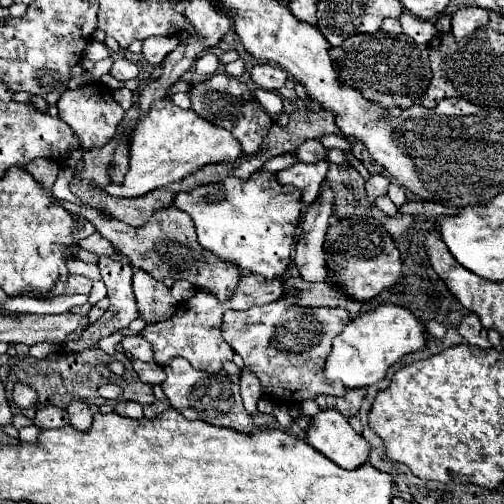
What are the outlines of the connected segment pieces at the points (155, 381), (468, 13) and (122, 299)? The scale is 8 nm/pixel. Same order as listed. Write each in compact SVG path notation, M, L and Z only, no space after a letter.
M133 361L133 369L139 375L143 383L149 385L161 385L165 381L165 371L157 363L143 363L143 361Z
M465 7L451 15L451 33L455 41L471 35L483 25L487 25L487 11L481 7Z
M117 253L113 259L111 257L101 257L99 259L99 267L101 267L101 275L103 275L103 283L107 285L107 297L111 299L111 305L109 309L105 311L105 315L93 323L79 341L67 341L65 347L73 349L73 351L83 351L83 349L91 349L99 339L103 337L109 337L113 335L115 331L119 329L127 329L131 321L135 321L139 317L139 309L137 309L137 303L135 303L135 295L133 295L133 289L131 289L131 277L133 277L133 269L131 269L131 263L123 257L123 253Z

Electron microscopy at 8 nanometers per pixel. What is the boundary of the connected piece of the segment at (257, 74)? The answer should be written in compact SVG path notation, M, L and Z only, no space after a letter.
M265 63L265 65L255 65L251 69L251 79L265 91L277 91L285 85L287 73L277 65Z

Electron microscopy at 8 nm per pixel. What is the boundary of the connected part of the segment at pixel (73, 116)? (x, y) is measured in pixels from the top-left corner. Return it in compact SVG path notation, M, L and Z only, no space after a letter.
M89 83L75 91L65 91L57 103L59 117L75 131L83 149L101 149L107 145L117 133L117 125L121 123L125 111L113 99L113 91L103 83Z

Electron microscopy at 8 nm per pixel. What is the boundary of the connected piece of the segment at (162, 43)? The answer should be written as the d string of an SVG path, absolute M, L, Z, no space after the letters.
M149 37L143 41L143 55L153 67L157 67L165 59L165 55L171 53L173 47L177 47L177 43L177 37Z

